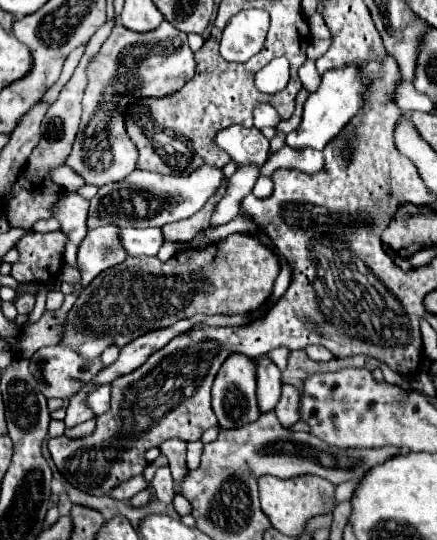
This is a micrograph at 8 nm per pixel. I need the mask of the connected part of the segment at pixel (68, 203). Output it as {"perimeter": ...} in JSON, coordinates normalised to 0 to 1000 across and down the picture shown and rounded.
{"perimeter":[[[149,357],[135,369],[135,383],[126,383],[126,406],[140,413],[144,431],[158,443],[153,465],[149,465],[149,491],[172,494],[176,491],[176,454],[199,435],[199,394],[204,394],[204,372],[190,369],[181,357]]]}

